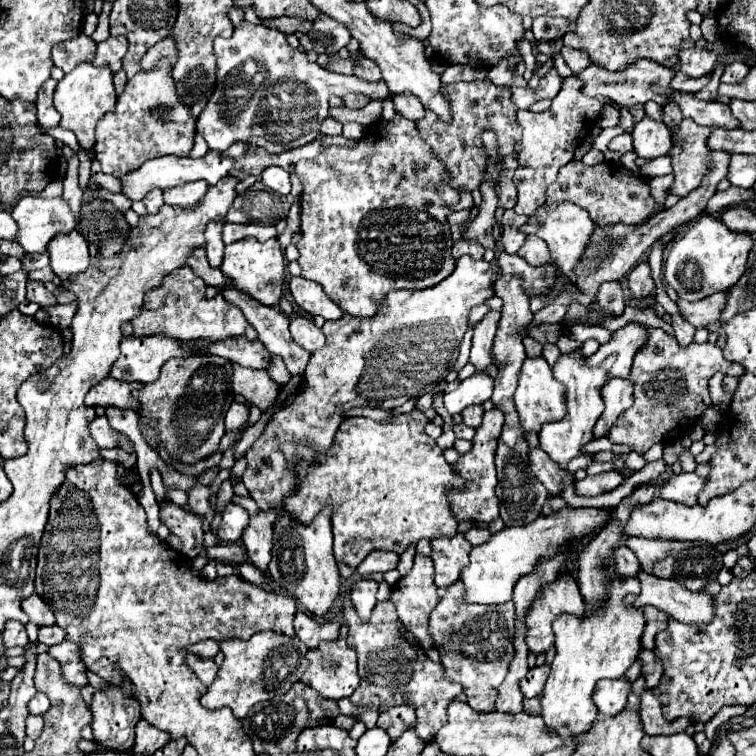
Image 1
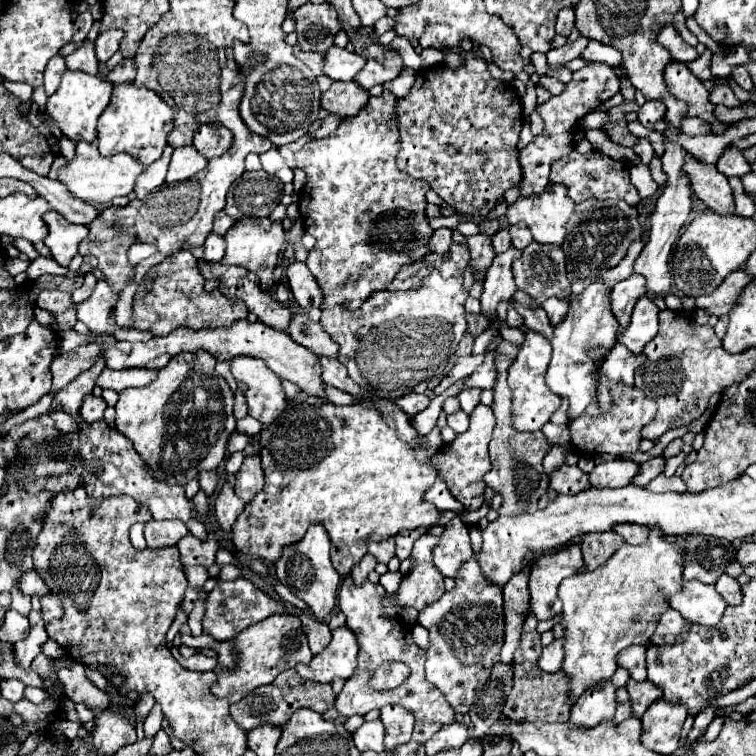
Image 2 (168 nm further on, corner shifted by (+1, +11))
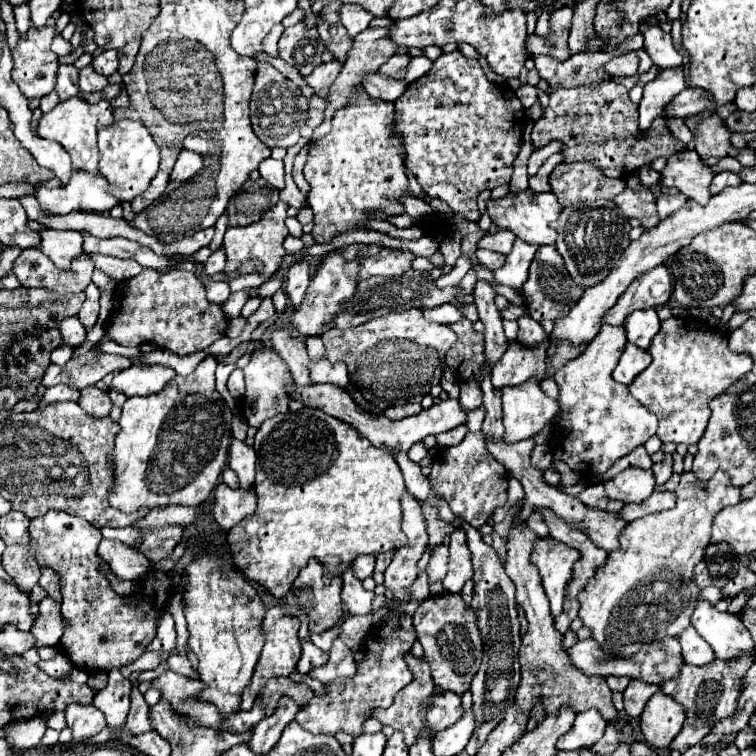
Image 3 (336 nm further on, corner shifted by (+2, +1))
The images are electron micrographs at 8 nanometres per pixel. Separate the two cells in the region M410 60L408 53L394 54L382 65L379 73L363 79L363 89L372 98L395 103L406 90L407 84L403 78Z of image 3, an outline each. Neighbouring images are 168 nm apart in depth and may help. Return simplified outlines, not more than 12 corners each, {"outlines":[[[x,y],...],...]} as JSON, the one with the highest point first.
{"outlines":[[[408,53],[394,54],[379,69],[383,76],[402,80],[411,60]],[[383,74],[363,79],[363,89],[375,99],[395,103],[406,90],[404,79]]]}

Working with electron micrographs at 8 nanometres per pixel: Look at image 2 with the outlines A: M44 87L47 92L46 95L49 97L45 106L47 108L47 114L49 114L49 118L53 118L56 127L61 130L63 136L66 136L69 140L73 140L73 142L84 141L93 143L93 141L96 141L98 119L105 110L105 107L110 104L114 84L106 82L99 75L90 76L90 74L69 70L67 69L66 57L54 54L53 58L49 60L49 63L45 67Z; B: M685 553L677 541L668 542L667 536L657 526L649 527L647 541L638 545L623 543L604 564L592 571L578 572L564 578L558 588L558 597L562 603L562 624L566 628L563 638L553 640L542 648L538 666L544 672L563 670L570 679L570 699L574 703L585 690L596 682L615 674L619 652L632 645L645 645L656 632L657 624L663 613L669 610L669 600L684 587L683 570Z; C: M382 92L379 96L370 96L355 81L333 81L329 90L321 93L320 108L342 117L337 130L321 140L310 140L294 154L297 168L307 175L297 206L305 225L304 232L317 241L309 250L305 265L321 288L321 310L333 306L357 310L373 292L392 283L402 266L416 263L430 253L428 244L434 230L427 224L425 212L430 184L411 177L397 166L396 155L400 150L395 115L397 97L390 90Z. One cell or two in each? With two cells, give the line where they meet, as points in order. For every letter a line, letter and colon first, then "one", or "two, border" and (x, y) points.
A: two, border (67, 69), (61, 77), (57, 89), (48, 96)
B: two, border (564, 636), (564, 653), (562, 669)
C: two, border (370, 96), (356, 113), (342, 117)

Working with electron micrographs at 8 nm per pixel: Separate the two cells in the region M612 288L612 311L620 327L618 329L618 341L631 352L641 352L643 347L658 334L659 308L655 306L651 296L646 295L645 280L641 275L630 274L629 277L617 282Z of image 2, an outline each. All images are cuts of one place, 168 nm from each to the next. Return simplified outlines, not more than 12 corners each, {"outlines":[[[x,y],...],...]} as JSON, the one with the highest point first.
{"outlines":[[[634,273],[612,288],[612,311],[620,329],[629,325],[637,299],[646,295]],[[641,295],[618,341],[631,352],[655,338],[659,308]]]}

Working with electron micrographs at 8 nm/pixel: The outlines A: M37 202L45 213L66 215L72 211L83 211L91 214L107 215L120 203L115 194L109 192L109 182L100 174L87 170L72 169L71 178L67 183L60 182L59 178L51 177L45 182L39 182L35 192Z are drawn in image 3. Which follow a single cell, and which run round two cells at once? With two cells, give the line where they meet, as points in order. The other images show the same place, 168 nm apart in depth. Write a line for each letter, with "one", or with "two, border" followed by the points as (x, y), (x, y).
A: one

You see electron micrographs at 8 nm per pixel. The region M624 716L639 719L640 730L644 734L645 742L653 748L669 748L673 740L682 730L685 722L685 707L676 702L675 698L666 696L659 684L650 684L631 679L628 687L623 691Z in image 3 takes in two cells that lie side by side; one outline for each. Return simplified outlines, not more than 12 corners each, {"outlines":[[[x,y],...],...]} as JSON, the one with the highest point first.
{"outlines":[[[631,679],[623,691],[624,716],[639,719],[659,684]],[[656,692],[639,716],[645,742],[669,748],[682,730],[683,705]]]}

